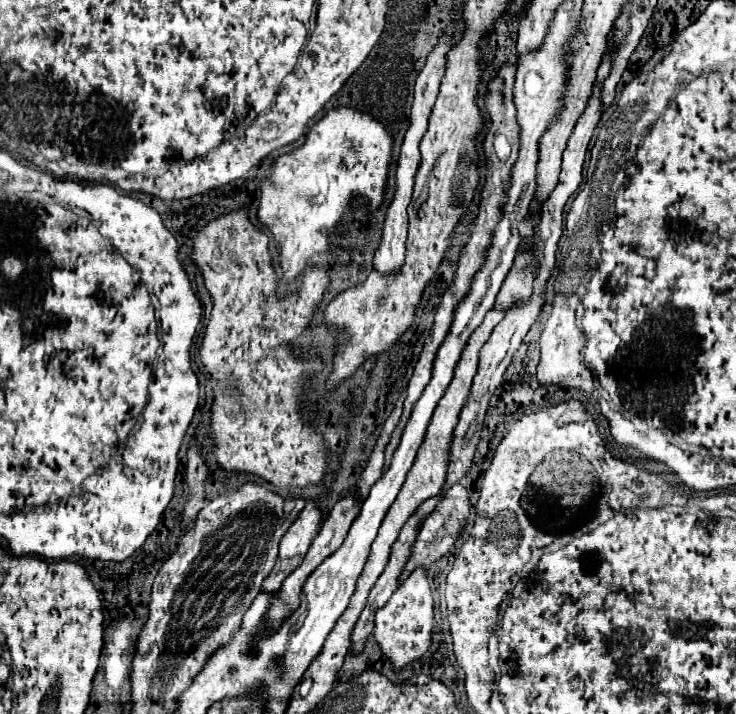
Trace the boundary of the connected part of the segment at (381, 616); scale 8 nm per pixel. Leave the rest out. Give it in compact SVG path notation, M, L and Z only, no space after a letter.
M417 568L393 592L389 602L377 610L373 634L383 654L391 660L395 672L399 672L411 660L417 660L427 652L427 648L431 646L431 628L433 628L433 598L427 582L427 570Z

